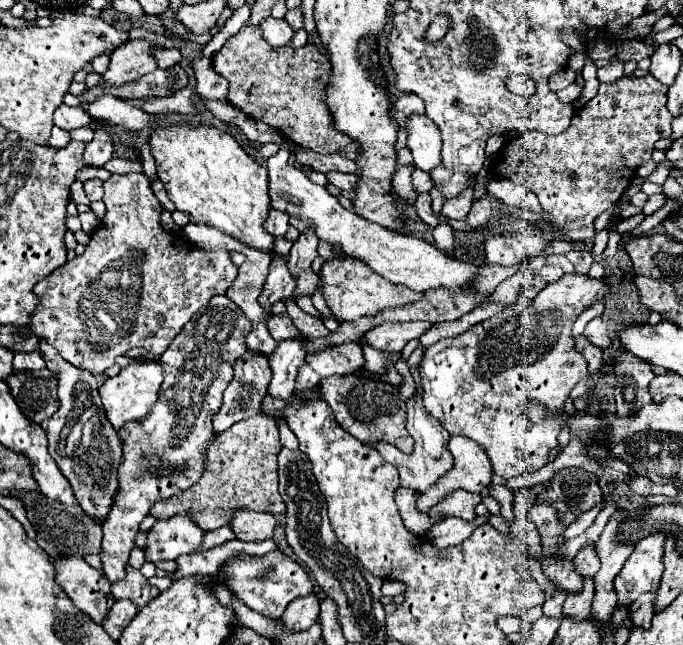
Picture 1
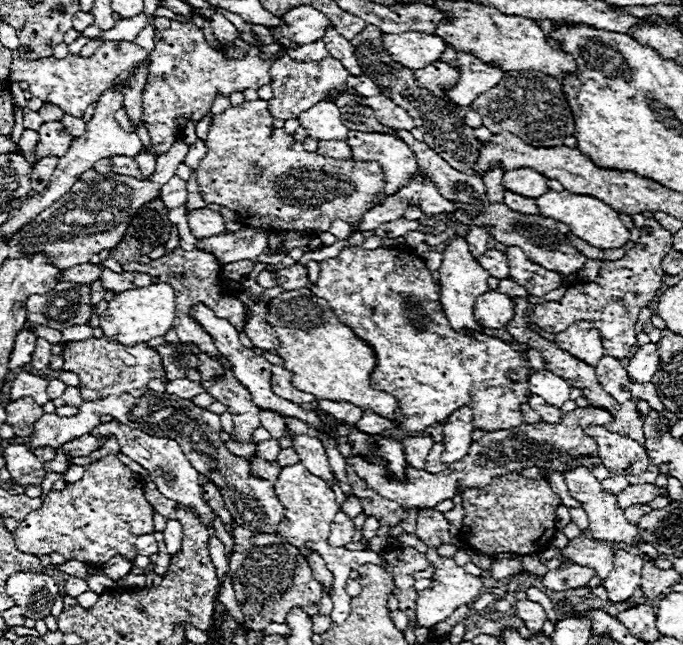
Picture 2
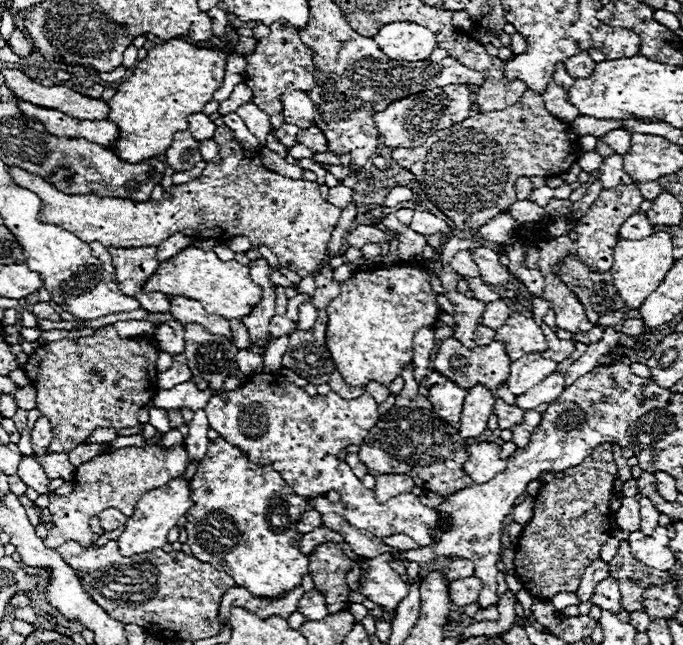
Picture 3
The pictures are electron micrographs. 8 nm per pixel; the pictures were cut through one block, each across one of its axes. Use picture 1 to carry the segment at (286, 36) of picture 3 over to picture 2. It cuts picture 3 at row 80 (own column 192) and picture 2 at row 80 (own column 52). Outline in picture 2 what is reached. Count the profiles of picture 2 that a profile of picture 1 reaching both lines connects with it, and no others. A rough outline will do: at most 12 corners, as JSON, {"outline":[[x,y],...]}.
{"outline":[[332,56],[270,66],[270,114],[298,118],[314,102],[346,94],[350,72]]}

